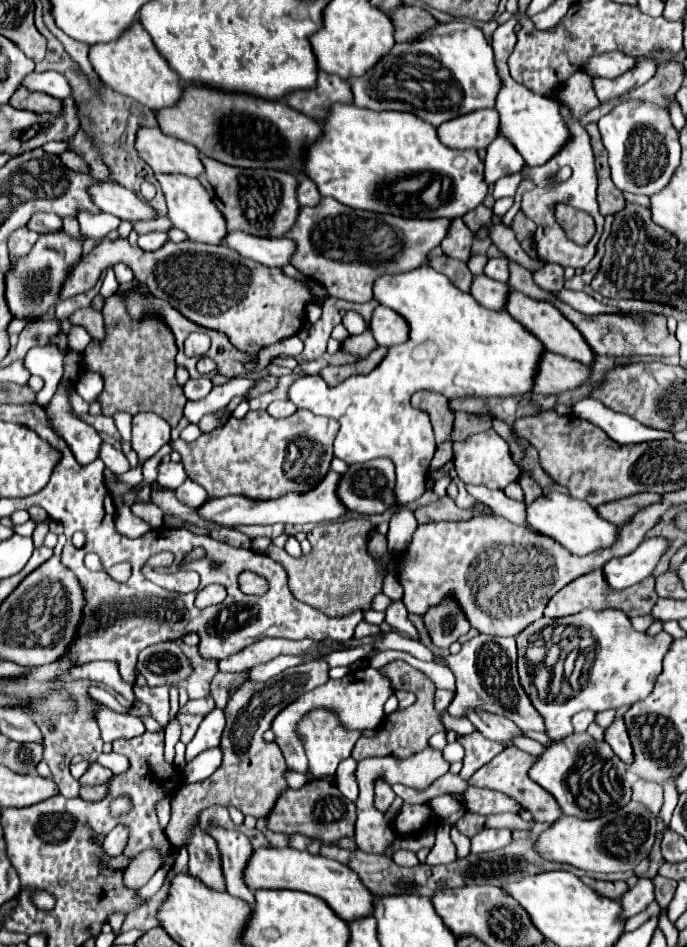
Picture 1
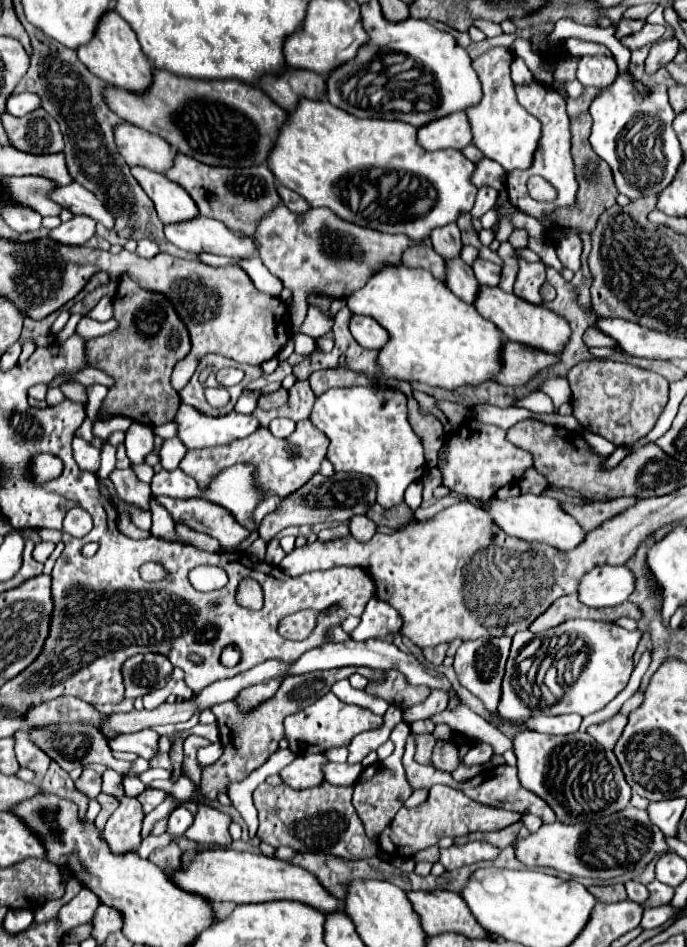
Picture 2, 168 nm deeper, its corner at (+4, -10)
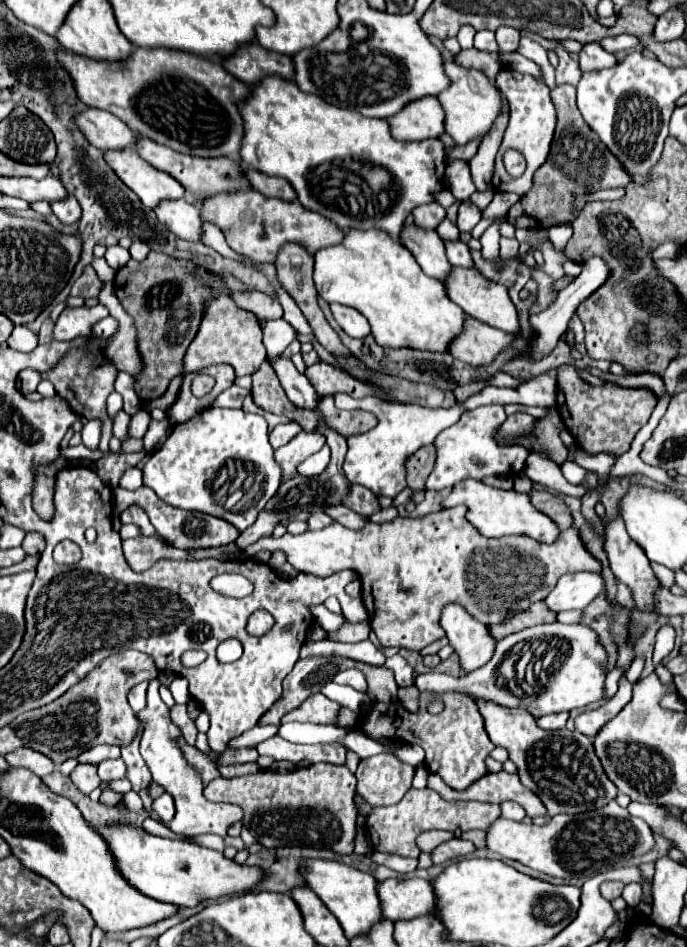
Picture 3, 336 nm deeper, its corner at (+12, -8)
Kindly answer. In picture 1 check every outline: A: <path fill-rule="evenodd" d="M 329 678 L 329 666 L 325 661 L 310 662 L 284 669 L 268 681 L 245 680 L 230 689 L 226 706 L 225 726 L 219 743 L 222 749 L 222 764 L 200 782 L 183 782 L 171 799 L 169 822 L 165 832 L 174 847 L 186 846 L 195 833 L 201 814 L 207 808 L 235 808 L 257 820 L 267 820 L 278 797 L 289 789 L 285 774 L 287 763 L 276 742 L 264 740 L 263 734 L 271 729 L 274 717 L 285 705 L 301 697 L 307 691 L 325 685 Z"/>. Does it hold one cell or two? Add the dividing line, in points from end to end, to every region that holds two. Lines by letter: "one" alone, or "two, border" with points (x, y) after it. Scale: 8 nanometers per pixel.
A: one

